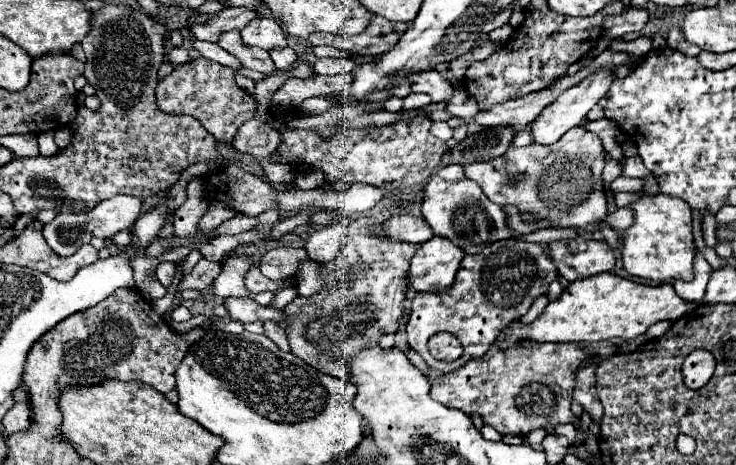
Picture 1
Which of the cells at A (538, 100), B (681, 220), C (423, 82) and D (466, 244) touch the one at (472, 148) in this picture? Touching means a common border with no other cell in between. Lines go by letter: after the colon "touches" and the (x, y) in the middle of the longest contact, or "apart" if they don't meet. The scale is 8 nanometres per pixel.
A: touches (503, 126)
B: apart
C: apart
D: touches (455, 163)

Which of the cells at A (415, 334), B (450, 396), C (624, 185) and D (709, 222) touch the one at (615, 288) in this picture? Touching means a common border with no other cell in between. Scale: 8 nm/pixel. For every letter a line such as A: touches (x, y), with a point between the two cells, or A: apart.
A: touches (505, 328)
B: touches (537, 341)
C: apart
D: apart

